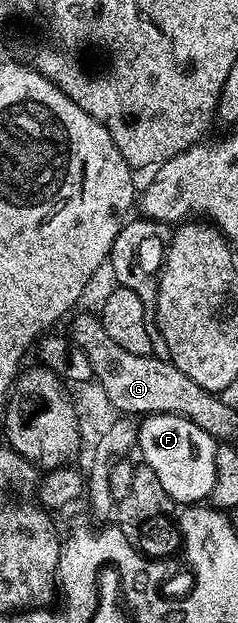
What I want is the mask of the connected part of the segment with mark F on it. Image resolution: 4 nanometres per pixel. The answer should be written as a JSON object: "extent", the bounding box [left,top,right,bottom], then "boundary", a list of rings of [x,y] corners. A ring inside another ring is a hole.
{"extent":[136,413,220,505],"boundary":[[[172,413],[145,416],[137,426],[137,431],[136,447],[139,452],[142,450],[141,462],[148,469],[152,469],[152,473],[156,473],[160,486],[164,488],[164,493],[168,493],[168,497],[173,499],[175,504],[198,505],[213,496],[216,485],[216,453],[220,446],[219,440],[204,433],[204,429],[200,429],[200,425]]]}

